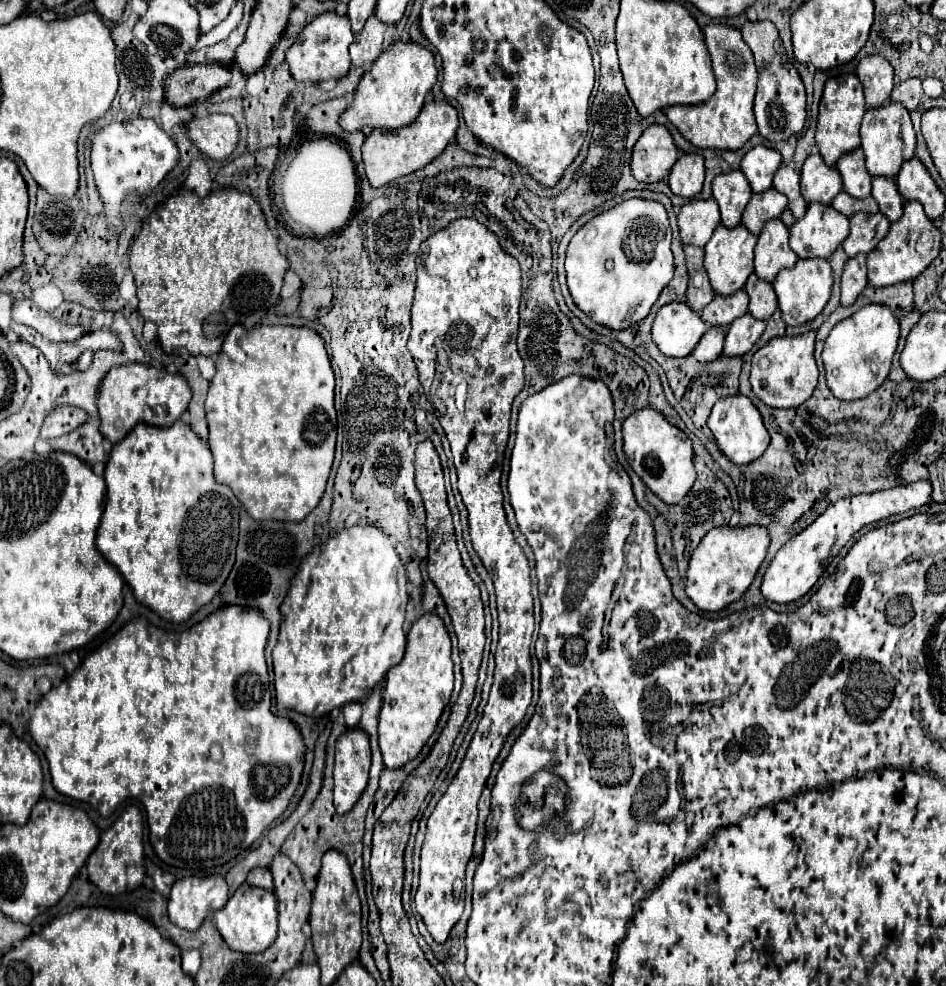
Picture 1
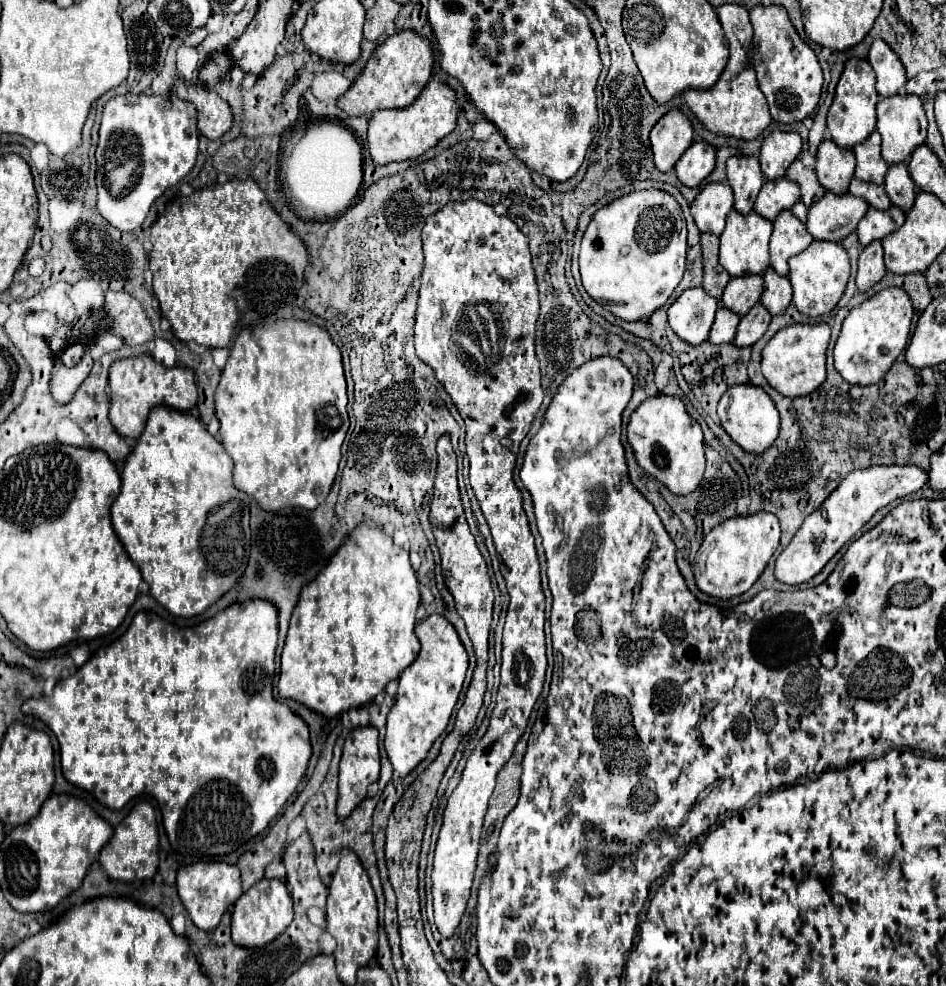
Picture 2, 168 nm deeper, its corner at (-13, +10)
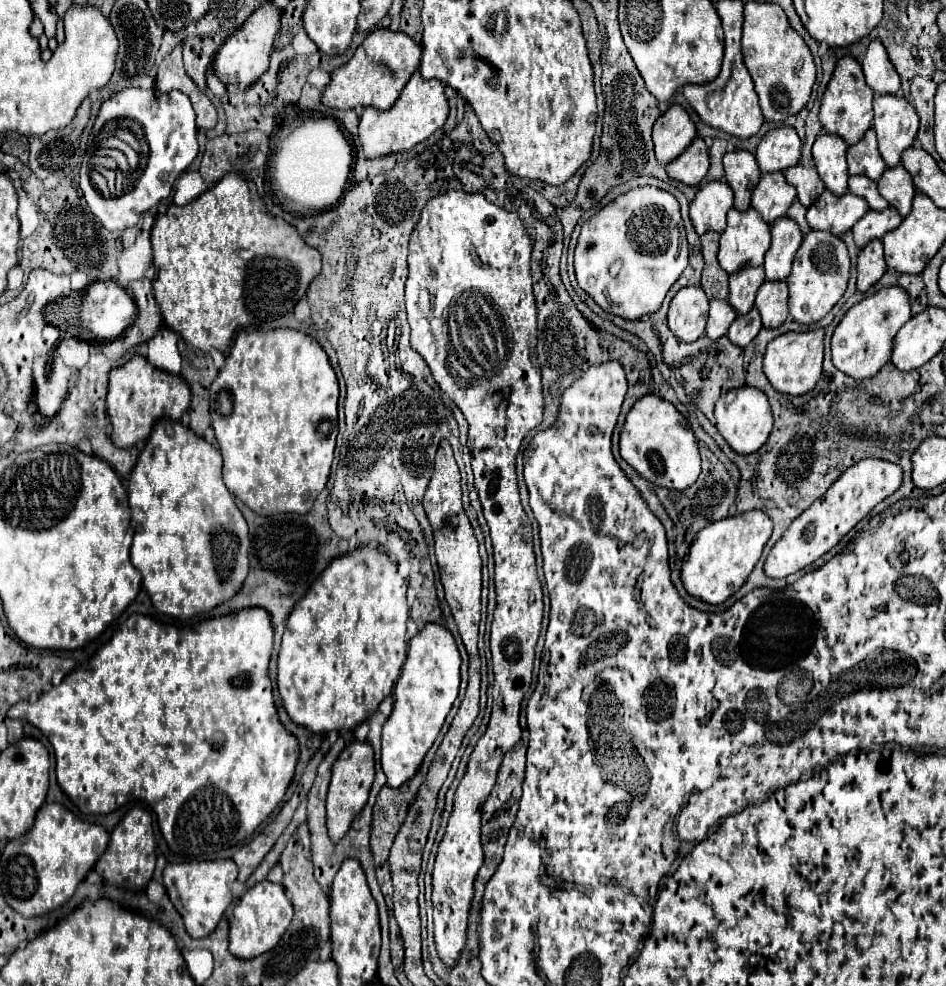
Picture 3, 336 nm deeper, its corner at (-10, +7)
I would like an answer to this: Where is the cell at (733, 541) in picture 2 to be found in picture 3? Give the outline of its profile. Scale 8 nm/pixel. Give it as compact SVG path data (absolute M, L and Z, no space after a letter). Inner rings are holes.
M746 511L706 525L702 531L696 533L690 551L682 561L680 579L684 589L706 603L724 603L748 579L770 535L772 523L764 511Z

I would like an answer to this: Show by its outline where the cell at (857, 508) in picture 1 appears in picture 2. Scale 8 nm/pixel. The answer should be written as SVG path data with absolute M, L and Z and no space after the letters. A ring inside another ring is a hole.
M873 466L861 472L851 472L843 480L843 484L839 484L839 488L829 496L829 500L805 518L789 546L779 554L775 562L777 580L789 586L809 582L843 548L843 544L849 542L871 520L877 510L907 494L919 492L927 484L929 474L919 466ZM819 538L821 542L817 544Z

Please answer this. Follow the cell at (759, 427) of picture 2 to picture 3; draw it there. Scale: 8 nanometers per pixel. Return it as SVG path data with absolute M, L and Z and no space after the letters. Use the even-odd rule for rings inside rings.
M740 387L740 389L730 389L726 391L718 401L716 401L716 409L714 409L714 417L716 417L716 427L720 431L720 435L728 441L728 445L740 453L740 455L748 455L758 451L770 431L772 431L772 409L770 403L766 399L766 395L754 387Z

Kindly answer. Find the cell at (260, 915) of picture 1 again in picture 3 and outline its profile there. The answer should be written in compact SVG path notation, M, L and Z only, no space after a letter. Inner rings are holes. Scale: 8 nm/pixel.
M262 881L248 889L238 905L234 907L234 917L230 921L230 945L228 951L238 959L254 959L266 951L270 951L292 921L292 903L284 895L284 887Z

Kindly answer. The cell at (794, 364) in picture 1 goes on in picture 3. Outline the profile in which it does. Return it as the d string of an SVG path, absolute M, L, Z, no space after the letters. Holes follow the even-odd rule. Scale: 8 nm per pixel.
M814 329L808 333L784 333L768 343L764 353L764 373L772 387L786 395L804 395L814 389L822 375L822 355L824 355L824 329Z

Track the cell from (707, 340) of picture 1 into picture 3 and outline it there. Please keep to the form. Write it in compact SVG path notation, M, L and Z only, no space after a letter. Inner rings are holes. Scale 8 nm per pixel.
M720 299L710 301L710 317L708 317L708 325L706 325L706 335L710 339L724 337L728 327L736 319L736 315L738 313L730 307L728 301L720 301Z

